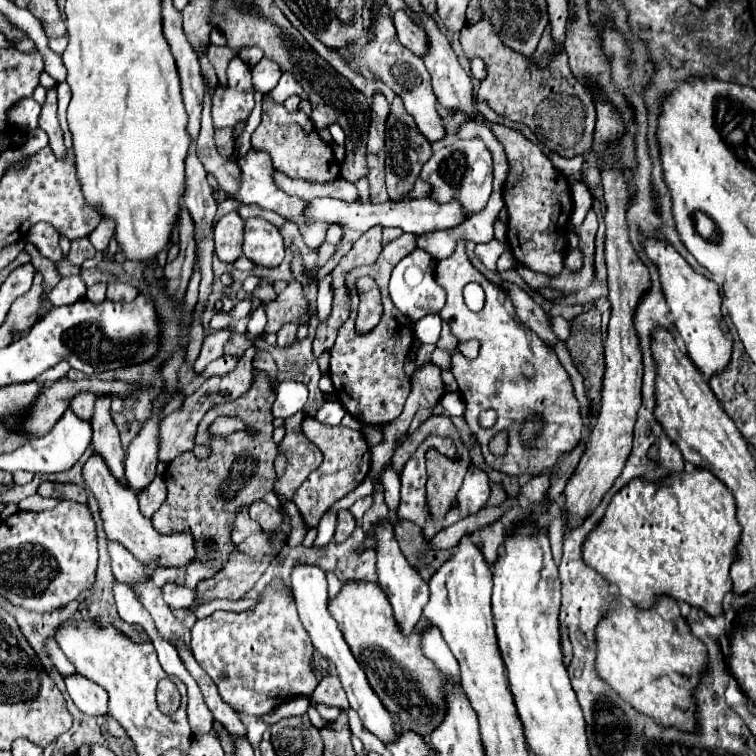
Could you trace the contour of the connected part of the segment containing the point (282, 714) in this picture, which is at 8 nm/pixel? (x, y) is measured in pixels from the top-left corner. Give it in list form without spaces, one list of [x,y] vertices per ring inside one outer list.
[[[294,698],[292,702],[284,702],[280,704],[276,710],[272,710],[270,714],[264,714],[262,720],[272,726],[274,722],[278,722],[280,718],[286,718],[286,716],[300,716],[300,714],[306,714],[308,712],[308,706],[310,706],[310,700],[308,698]]]

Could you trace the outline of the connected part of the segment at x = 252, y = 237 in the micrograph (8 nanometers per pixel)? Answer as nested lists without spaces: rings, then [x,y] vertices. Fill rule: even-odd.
[[[262,218],[246,220],[244,256],[256,266],[280,266],[280,262],[284,260],[284,238],[280,230]]]

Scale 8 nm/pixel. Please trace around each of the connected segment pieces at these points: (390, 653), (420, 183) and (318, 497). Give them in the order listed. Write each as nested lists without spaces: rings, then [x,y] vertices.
[[[372,582],[344,584],[340,594],[328,604],[328,610],[338,622],[358,664],[362,664],[360,668],[364,670],[368,684],[388,712],[398,716],[400,728],[424,738],[432,734],[432,730],[444,720],[444,690],[440,690],[440,682],[444,682],[444,678],[436,674],[432,660],[428,660],[420,650],[420,634],[434,624],[422,616],[410,636],[400,634],[400,626],[396,626],[392,606],[388,606],[384,590]]]
[[[416,180],[414,190],[410,190],[408,194],[404,194],[404,200],[414,200],[414,198],[426,198],[432,194],[432,188],[428,186],[428,182],[424,180]]]
[[[310,416],[304,418],[304,434],[324,454],[324,462],[302,482],[302,486],[294,494],[294,504],[298,506],[304,526],[310,530],[318,526],[318,520],[334,502],[344,498],[366,478],[370,470],[370,448],[362,432],[350,430],[346,426],[336,426],[336,428],[324,426],[316,418],[310,418]]]

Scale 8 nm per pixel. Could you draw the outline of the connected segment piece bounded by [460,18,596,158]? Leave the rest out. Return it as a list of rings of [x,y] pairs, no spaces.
[[[488,18],[474,26],[464,26],[460,34],[466,58],[482,58],[488,70],[486,80],[482,80],[480,90],[476,92],[476,102],[486,102],[502,118],[526,124],[546,148],[562,158],[574,158],[590,150],[596,122],[594,98],[590,90],[582,86],[580,78],[572,74],[566,52],[552,58],[550,70],[540,70],[536,66],[528,66],[526,56],[508,50],[500,38],[496,38]]]

